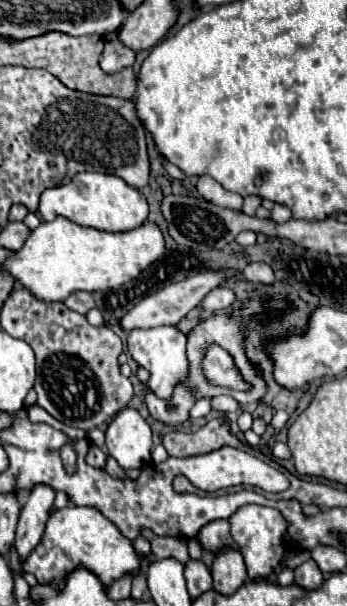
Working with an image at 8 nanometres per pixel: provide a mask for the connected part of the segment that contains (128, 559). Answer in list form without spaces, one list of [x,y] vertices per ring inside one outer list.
[[[67,505],[55,513],[51,513],[45,533],[37,549],[23,561],[23,571],[33,573],[43,585],[57,585],[59,589],[65,585],[65,579],[75,569],[87,569],[97,575],[103,587],[109,587],[113,581],[123,575],[137,575],[141,571],[141,559],[133,547],[133,541],[123,537],[119,529],[97,509],[91,507],[75,507]]]

